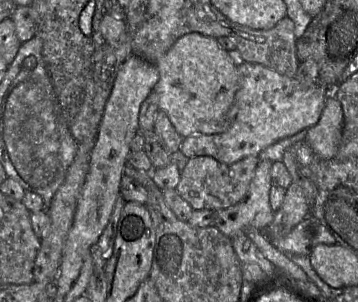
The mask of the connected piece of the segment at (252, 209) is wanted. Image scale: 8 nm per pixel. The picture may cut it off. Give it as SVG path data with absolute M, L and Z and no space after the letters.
M260 160L244 198L232 207L214 210L214 226L228 238L244 234L245 229L250 227L266 233L273 222L275 212L269 200L273 185L272 164L269 160Z

